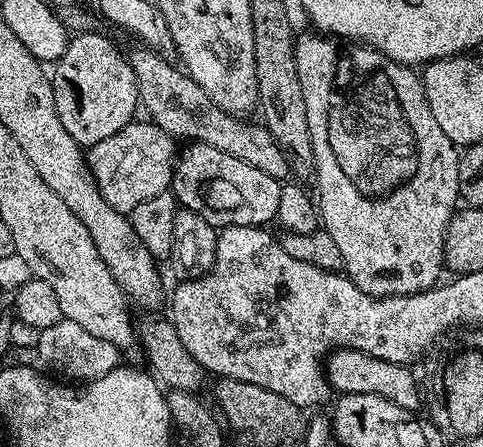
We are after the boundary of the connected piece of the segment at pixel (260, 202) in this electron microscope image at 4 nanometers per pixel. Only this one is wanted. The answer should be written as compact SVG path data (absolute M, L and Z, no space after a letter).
M201 141L185 144L179 150L172 166L170 192L183 208L202 215L206 223L223 227L225 225L255 225L264 227L276 221L278 195L281 182L266 171L230 155L218 151Z

